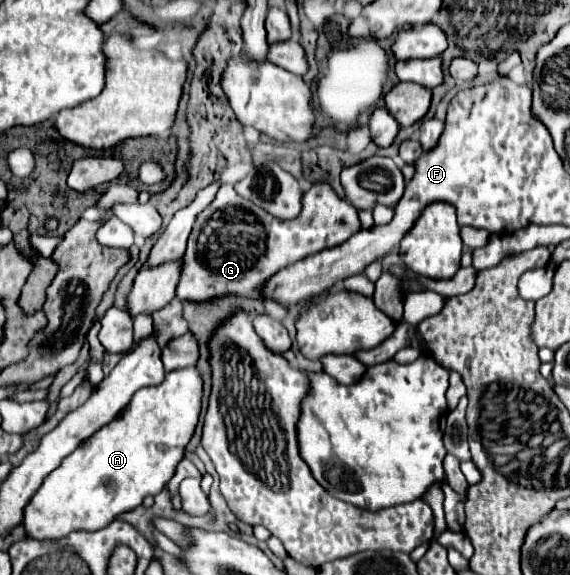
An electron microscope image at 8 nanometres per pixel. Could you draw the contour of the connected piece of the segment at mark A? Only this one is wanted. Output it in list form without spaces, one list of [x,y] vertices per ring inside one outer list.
[[[185,368],[165,374],[159,386],[137,390],[115,420],[97,430],[45,478],[25,506],[27,536],[59,540],[77,530],[97,532],[119,514],[137,508],[145,496],[159,494],[175,474],[175,466],[197,426],[201,386],[197,368]]]

